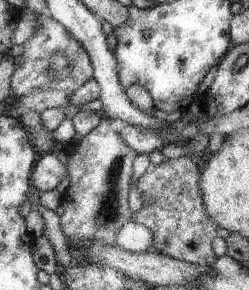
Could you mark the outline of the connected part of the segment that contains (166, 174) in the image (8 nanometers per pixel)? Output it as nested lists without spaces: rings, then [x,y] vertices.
[[[188,155],[176,159],[165,157],[158,166],[151,166],[136,180],[136,189],[142,196],[143,206],[132,216],[132,221],[154,230],[150,251],[197,266],[214,265],[212,240],[218,234],[218,225],[208,215],[200,190],[200,170]]]

